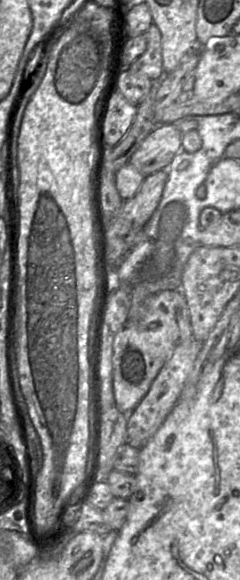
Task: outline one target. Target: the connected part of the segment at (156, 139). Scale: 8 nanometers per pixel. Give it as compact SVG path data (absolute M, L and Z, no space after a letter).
M174 124L155 127L131 156L132 164L145 177L168 169L175 155L182 150L182 133Z

